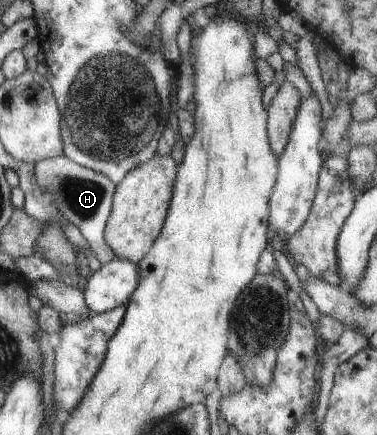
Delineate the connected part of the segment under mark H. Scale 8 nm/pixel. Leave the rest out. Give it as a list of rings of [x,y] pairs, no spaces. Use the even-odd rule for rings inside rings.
[[[62,155],[34,163],[33,174],[38,190],[49,199],[51,205],[68,223],[73,224],[80,231],[98,262],[106,264],[110,258],[114,258],[112,250],[105,244],[103,229],[110,213],[115,185],[104,174],[79,166]]]

